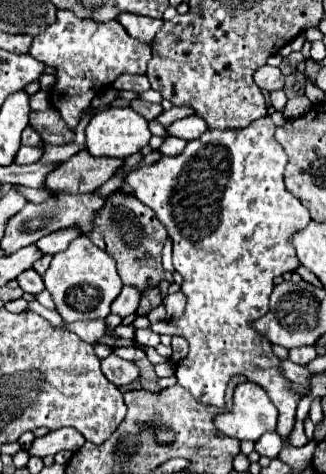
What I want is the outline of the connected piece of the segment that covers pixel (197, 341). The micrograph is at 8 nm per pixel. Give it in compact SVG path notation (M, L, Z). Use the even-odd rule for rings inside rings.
M262 117L262 119L256 119L254 123L250 123L248 127L244 129L228 129L228 131L220 131L220 129L214 129L214 131L206 131L200 139L196 141L188 141L184 153L176 155L176 157L162 157L160 161L152 163L152 165L142 165L134 171L130 171L126 177L124 177L124 185L128 185L134 193L136 199L140 199L144 205L148 205L150 209L154 209L156 217L160 219L160 223L166 227L170 239L172 239L172 261L174 261L174 267L176 271L184 277L182 281L182 293L186 295L188 303L186 303L186 313L180 317L180 321L176 321L174 325L168 325L167 321L161 321L159 323L153 323L150 325L152 331L156 333L166 333L166 335L182 335L188 339L190 343L190 359L182 359L178 361L178 383L188 389L200 403L204 405L216 405L216 407L224 407L224 389L230 381L232 375L246 375L250 381L258 383L260 387L266 389L266 393L270 395L272 403L276 405L276 409L280 411L280 417L278 417L278 433L282 435L282 439L286 441L292 427L294 427L294 413L296 413L296 405L298 405L298 399L300 395L292 393L288 389L288 379L280 373L280 359L276 355L272 355L272 349L270 349L270 341L266 337L262 337L260 333L256 333L252 327L250 327L250 321L254 319L260 319L266 311L268 311L268 297L272 293L272 287L274 287L274 277L286 273L286 271L296 271L300 267L300 261L294 253L294 249L288 245L288 237L300 229L304 229L308 223L310 223L310 213L308 209L284 187L284 167L288 163L288 157L284 153L284 149L278 145L278 141L274 139L274 123L270 117Z

